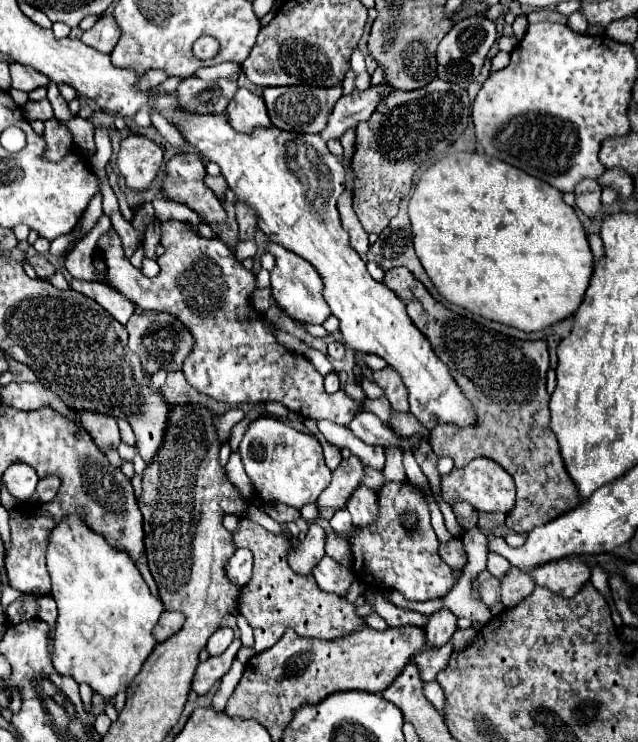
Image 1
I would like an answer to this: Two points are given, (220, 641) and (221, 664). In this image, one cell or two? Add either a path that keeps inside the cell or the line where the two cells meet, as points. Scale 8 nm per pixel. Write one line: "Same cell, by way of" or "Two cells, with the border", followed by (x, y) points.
Two cells, with the border (210, 656), (214, 657), (223, 654), (228, 649), (228, 646), (230, 646), (230, 644), (233, 642), (233, 639), (235, 638)

